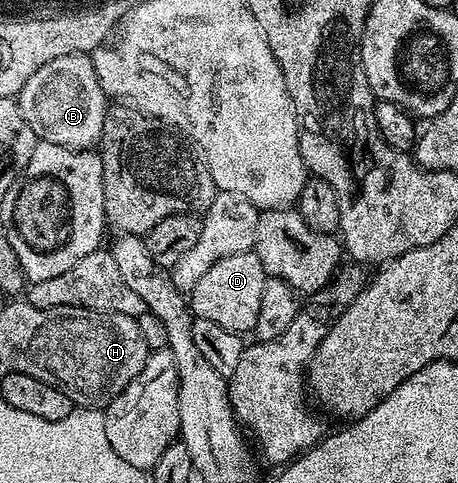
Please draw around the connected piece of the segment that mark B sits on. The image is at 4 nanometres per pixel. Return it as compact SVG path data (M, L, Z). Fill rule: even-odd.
M88 54L61 55L61 59L49 59L21 87L18 95L19 110L33 127L39 141L48 141L70 149L94 150L103 133L107 118L109 98L97 79L95 62Z

